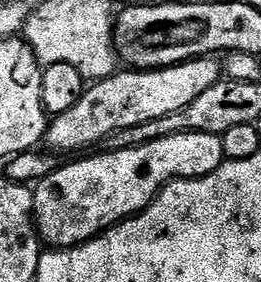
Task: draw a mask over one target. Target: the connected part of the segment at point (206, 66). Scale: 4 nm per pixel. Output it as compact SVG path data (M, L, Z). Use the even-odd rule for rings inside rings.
M201 56L198 60L186 60L183 64L174 64L172 68L157 68L154 70L119 70L115 75L108 76L106 80L101 80L92 83L90 87L84 91L83 97L77 102L77 106L73 106L69 110L65 110L65 114L54 117L47 125L47 135L45 137L45 144L52 153L60 154L59 152L75 152L71 154L79 154L82 148L91 148L94 144L102 145L108 136L113 135L114 132L125 130L129 126L141 126L145 122L153 122L153 118L165 118L165 114L177 114L177 110L185 110L185 106L189 106L189 102L193 102L193 98L198 98L199 95L205 94L205 90L209 90L209 86L213 86L221 79L221 64L218 59L210 56Z

